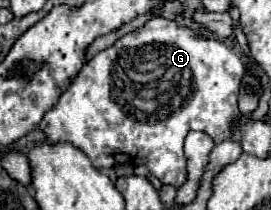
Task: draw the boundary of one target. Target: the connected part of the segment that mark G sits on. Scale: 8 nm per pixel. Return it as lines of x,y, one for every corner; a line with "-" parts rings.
154,17
146,21
146,25
118,39
112,47
94,55
62,93
58,105
44,115
38,129
44,131
46,143
50,145
72,143
84,151
96,169
120,163
146,165
162,185
178,189
188,179
186,159
182,153
188,131
204,131
214,139
214,143
234,137
234,127
240,117
238,91
242,75
244,63
226,43
202,37
192,27
178,25
176,21

